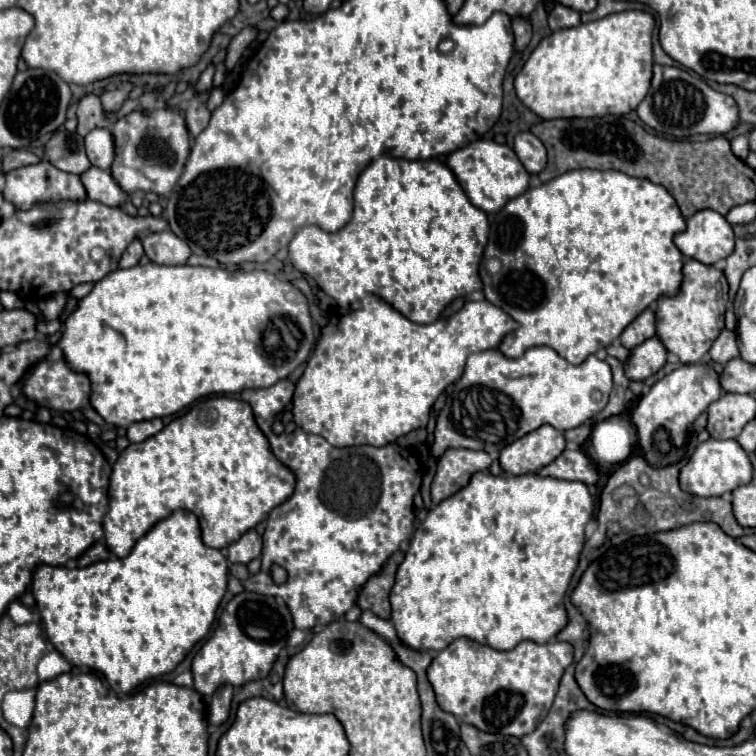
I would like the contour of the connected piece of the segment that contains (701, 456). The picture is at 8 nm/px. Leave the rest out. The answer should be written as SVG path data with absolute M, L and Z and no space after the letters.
M708 439L700 443L690 461L686 463L686 467L680 471L680 487L686 493L700 497L724 495L726 491L734 491L736 487L746 485L750 479L752 479L752 463L736 439L726 439L726 441Z

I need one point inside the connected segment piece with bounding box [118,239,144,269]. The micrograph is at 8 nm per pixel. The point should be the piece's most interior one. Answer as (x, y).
(134, 251)

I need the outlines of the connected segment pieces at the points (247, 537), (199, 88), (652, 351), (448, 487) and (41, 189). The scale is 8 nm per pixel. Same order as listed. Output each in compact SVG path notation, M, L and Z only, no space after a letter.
M250 529L248 533L244 533L236 543L232 543L228 547L228 559L230 563L250 563L252 559L260 557L262 553L262 537Z
M208 65L208 67L202 71L198 83L194 85L194 91L196 91L196 93L204 93L204 91L210 91L210 89L212 89L212 77L214 77L214 71L216 71L214 65Z
M650 337L646 339L642 345L634 347L630 353L630 359L624 363L626 369L626 377L630 381L644 381L652 375L656 375L664 363L666 363L668 351L664 347L664 343L660 341L660 337Z
M446 449L438 459L438 469L432 481L432 503L452 497L456 491L464 489L470 477L478 471L488 471L492 457L486 451L472 449Z
M40 161L36 165L20 167L6 173L6 187L2 193L4 193L4 199L12 203L16 209L30 209L36 203L46 203L46 201L84 201L86 199L86 189L80 177L60 171L48 161Z

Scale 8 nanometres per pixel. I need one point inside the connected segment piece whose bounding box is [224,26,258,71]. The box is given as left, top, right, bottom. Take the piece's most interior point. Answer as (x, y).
(238, 44)

